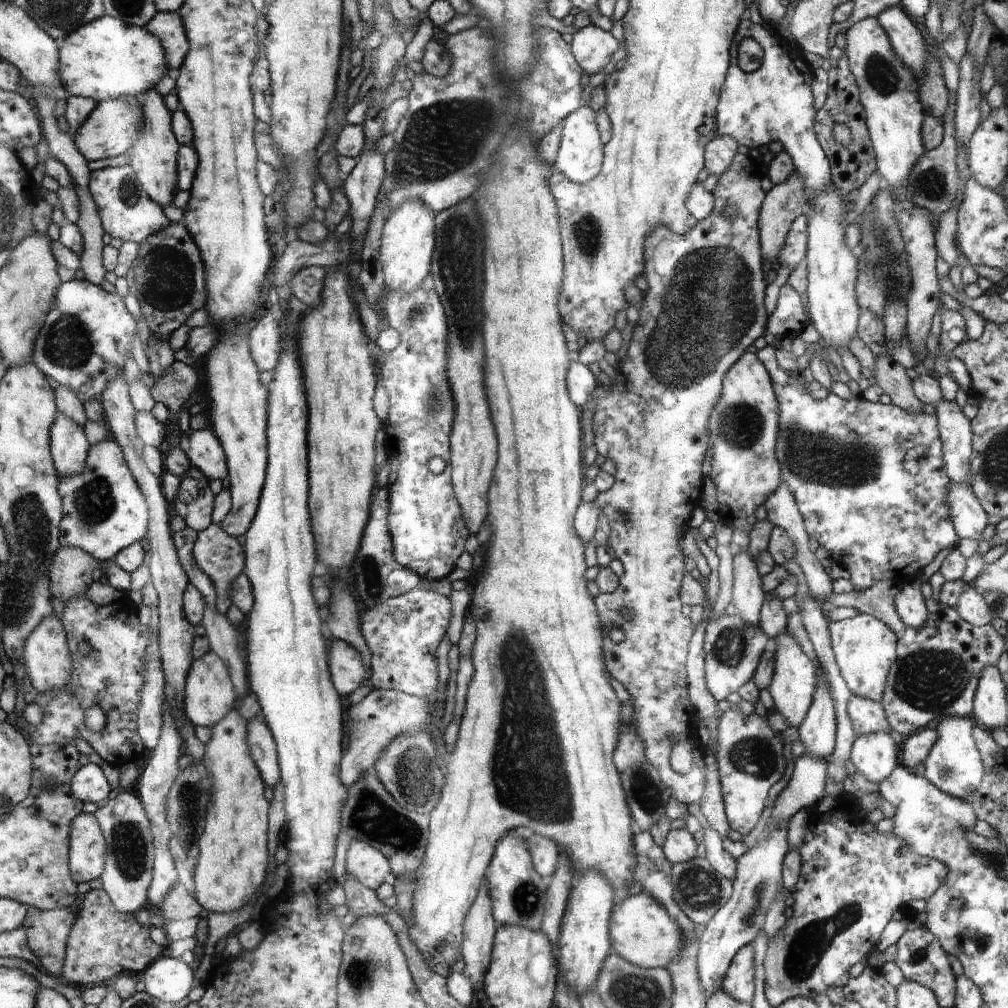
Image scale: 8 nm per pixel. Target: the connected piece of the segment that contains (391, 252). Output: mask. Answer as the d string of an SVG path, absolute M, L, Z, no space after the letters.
M406 200L394 208L382 228L380 263L386 287L402 292L413 292L432 272L434 249L434 222L430 206L422 200Z

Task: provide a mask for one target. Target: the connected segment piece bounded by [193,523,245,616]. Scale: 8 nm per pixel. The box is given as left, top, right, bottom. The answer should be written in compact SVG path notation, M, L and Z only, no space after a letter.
M211 523L206 529L197 534L193 556L200 570L212 580L217 595L218 612L226 616L233 604L228 590L239 574L243 573L245 566L245 555L240 549L237 538L226 534L219 524Z

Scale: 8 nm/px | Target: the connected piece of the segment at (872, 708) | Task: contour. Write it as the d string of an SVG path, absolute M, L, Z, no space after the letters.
M852 695L847 705L847 712L857 736L874 734L874 730L888 728L889 720L885 716L884 706L865 697Z

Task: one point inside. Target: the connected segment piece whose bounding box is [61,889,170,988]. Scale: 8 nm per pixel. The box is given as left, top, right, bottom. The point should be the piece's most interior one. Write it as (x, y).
(103, 944)

